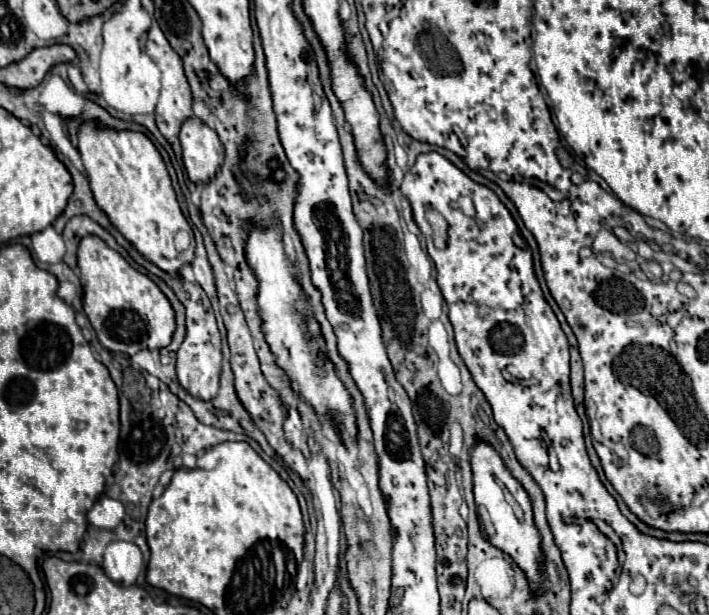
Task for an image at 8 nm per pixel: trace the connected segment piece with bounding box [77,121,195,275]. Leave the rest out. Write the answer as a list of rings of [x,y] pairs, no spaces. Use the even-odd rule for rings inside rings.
[[[99,121],[81,123],[77,129],[79,153],[91,183],[97,205],[109,215],[111,223],[133,243],[133,247],[163,271],[177,275],[185,263],[193,259],[193,245],[187,251],[177,251],[173,235],[179,229],[191,231],[171,185],[165,161],[145,133],[119,131],[101,127]]]

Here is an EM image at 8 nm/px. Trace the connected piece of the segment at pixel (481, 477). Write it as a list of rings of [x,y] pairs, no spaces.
[[[479,441],[473,447],[471,467],[473,467],[473,483],[475,483],[475,503],[479,507],[483,535],[495,547],[503,549],[507,555],[513,557],[513,561],[525,571],[529,585],[535,591],[543,589],[543,583],[541,583],[541,561],[543,561],[541,537],[539,537],[539,531],[533,523],[533,509],[531,509],[531,499],[529,499],[527,491],[521,487],[521,483],[517,479],[511,477],[503,459],[499,457],[499,453],[485,441]]]

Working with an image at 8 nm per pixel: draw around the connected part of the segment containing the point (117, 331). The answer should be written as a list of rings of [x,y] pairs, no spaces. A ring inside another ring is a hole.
[[[97,235],[81,239],[77,259],[83,285],[83,309],[105,349],[133,357],[143,349],[153,351],[171,343],[175,311],[155,281],[131,267],[121,253],[107,247]]]

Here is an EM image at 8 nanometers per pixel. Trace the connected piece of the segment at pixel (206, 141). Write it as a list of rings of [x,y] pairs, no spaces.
[[[189,117],[181,125],[179,141],[183,147],[183,163],[189,179],[195,183],[207,183],[223,161],[223,145],[219,137],[197,117]]]

